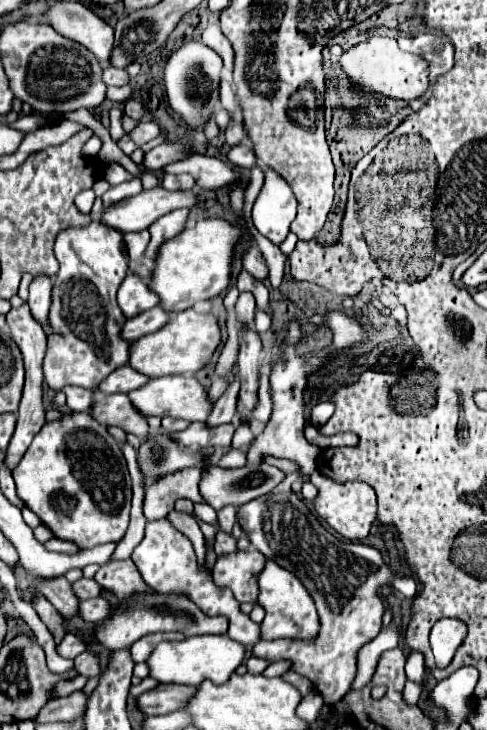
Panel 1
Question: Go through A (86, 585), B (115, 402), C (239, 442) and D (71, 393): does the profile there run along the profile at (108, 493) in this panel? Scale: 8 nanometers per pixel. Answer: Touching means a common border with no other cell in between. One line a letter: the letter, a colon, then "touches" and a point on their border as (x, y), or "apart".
A: apart
B: touches (96, 419)
C: apart
D: touches (80, 410)

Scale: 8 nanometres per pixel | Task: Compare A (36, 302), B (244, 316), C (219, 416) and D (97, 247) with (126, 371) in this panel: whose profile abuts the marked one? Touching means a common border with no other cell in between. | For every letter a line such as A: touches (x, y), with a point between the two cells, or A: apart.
A: apart
B: apart
C: apart
D: touches (109, 374)

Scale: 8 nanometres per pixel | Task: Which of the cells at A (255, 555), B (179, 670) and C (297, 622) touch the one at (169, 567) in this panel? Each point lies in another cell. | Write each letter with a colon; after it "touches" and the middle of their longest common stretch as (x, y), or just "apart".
A: touches (225, 587)
B: touches (235, 640)
C: touches (261, 633)

